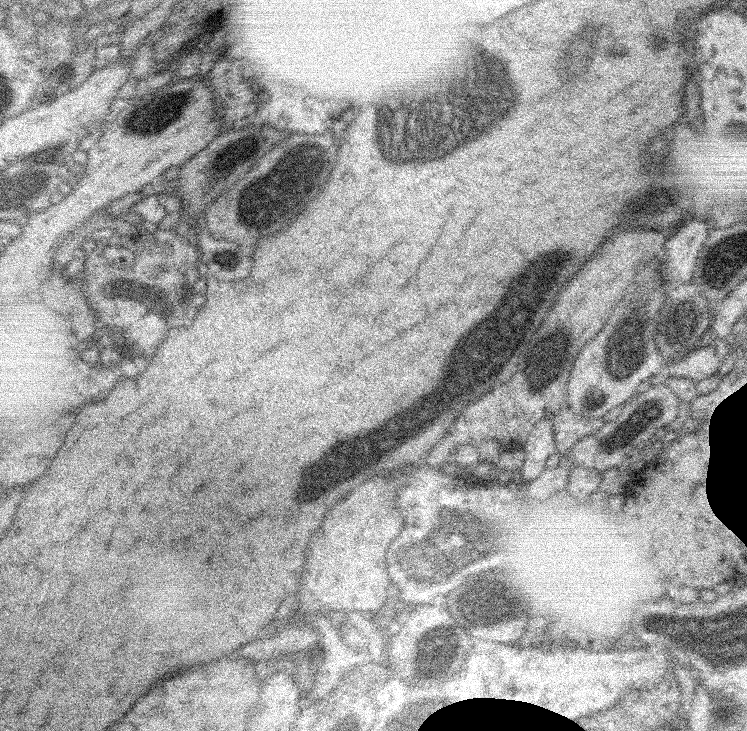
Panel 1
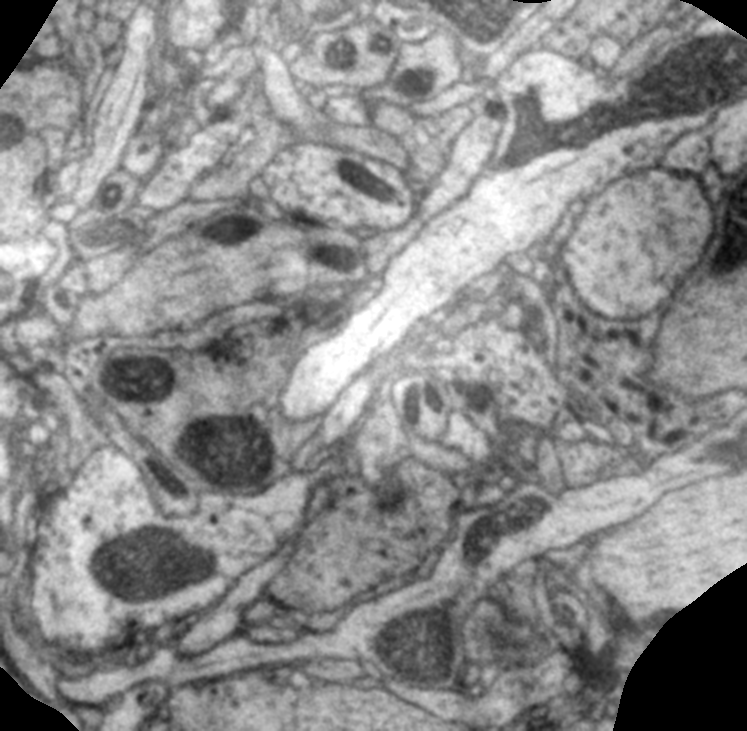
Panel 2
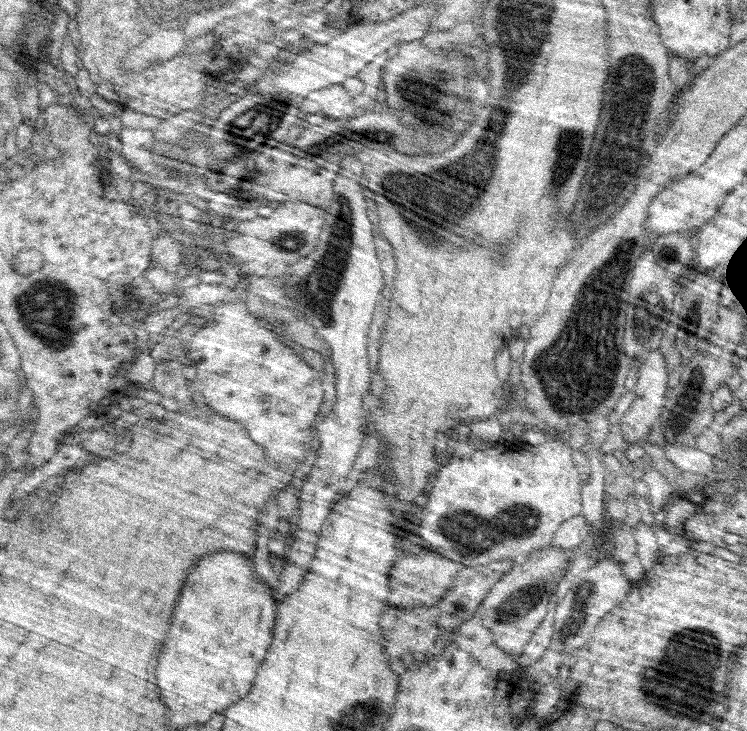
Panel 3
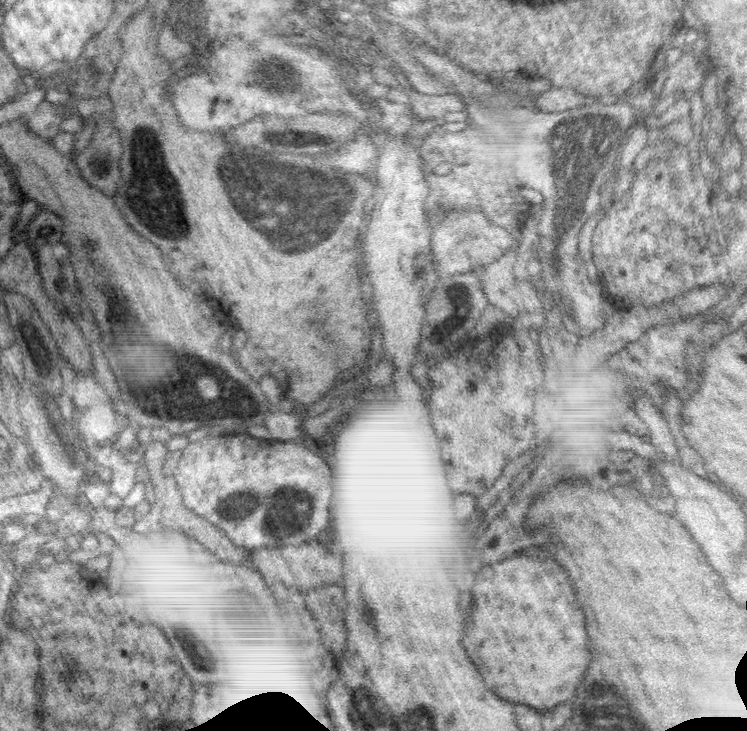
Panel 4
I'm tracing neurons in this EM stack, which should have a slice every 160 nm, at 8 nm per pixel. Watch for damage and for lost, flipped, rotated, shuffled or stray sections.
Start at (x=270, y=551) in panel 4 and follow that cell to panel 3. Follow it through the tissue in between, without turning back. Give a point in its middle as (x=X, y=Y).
(x=423, y=579)

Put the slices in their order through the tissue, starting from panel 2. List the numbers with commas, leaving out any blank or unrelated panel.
2, 4, 3, 1

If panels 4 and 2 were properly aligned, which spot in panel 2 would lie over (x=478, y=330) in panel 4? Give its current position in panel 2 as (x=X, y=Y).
(x=462, y=417)

